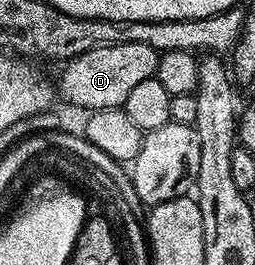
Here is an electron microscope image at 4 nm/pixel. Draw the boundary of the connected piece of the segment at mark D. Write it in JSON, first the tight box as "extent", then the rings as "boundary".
{"extent":[59,43,159,111],"boundary":[[[128,43],[127,45],[107,45],[91,49],[79,57],[68,60],[61,71],[59,95],[66,103],[85,107],[88,111],[102,111],[104,107],[124,108],[131,89],[139,81],[147,81],[157,74],[159,52],[151,45]]]}

